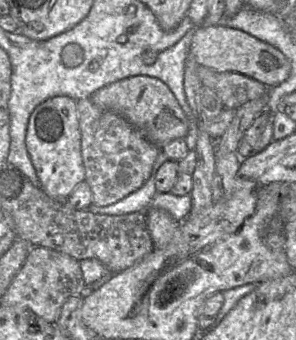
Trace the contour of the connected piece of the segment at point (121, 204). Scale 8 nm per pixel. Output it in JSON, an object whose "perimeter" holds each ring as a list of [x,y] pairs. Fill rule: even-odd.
{"perimeter":[[[163,151],[158,154],[155,163],[152,168],[149,179],[136,191],[129,194],[120,201],[108,205],[97,206],[91,204],[86,210],[94,214],[106,214],[106,215],[123,215],[134,212],[145,212],[149,208],[149,204],[157,193],[155,188],[155,176],[160,166],[168,160],[168,157]]]}

